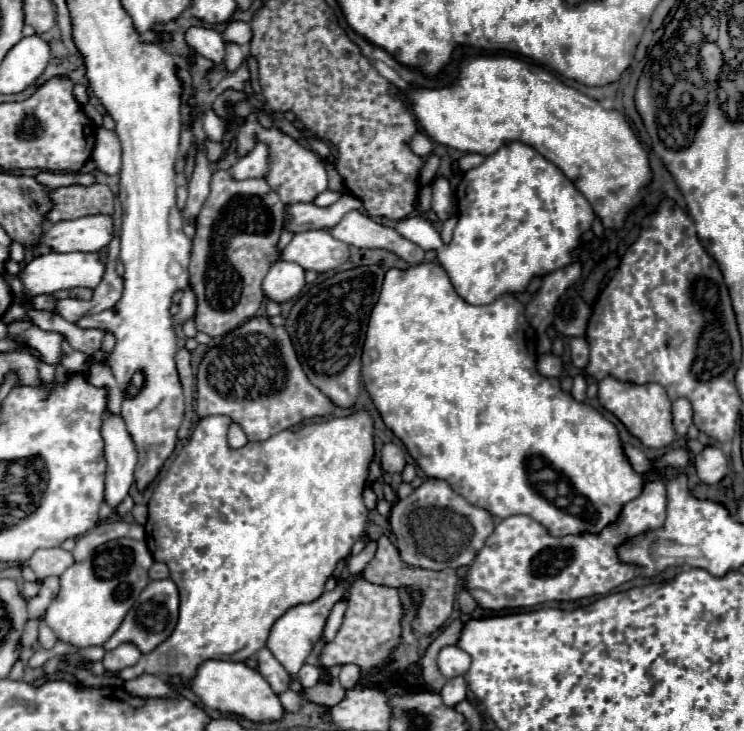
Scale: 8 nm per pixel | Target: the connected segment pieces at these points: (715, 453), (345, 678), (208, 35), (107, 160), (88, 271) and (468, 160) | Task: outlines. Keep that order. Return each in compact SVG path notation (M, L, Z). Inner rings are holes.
M706 446L698 456L694 456L698 478L704 484L718 484L728 470L728 460L722 450L714 446Z
M346 664L342 666L342 672L340 672L340 684L342 686L354 686L360 678L360 668L354 666L354 664Z
M194 26L194 28L190 28L186 32L186 42L196 54L202 54L204 58L212 60L214 64L222 64L224 62L226 42L224 42L222 34L218 34L216 30Z
M98 128L94 156L92 156L96 168L108 176L114 176L120 172L120 158L122 158L122 150L118 136L106 128Z
M50 252L50 254L34 258L20 272L20 280L24 282L28 296L38 296L38 294L54 294L58 290L68 290L68 288L76 288L76 286L96 288L104 276L104 270L106 270L106 264L102 262L98 252L94 252L94 254L88 254L88 252L68 252L68 254Z
M464 154L460 160L458 160L458 168L460 172L468 172L472 168L476 168L478 164L482 164L484 158L480 154Z

